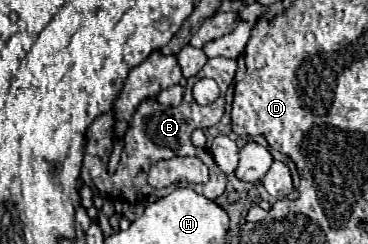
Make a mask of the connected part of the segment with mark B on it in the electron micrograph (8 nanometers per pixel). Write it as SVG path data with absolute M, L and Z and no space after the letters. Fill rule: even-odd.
M214 57L214 59L208 59L206 65L200 69L198 75L190 77L190 87L186 89L186 95L182 99L182 103L178 107L162 107L156 99L146 99L140 103L140 107L136 109L136 113L132 115L130 123L128 123L128 129L126 129L126 135L124 135L124 147L122 147L122 155L120 155L120 165L118 165L118 171L114 175L108 173L106 165L108 165L108 151L106 151L106 131L100 131L100 123L98 119L86 129L86 147L84 147L84 163L82 163L82 173L80 173L80 179L84 185L96 189L98 193L106 195L108 199L124 199L128 203L140 203L144 201L148 195L156 195L156 197L164 197L168 195L170 191L164 189L164 191L156 191L148 185L146 181L146 175L148 175L148 169L152 163L160 161L160 159L172 159L174 155L196 155L200 157L208 169L210 169L210 181L206 185L194 185L196 193L208 197L208 199L216 199L224 193L226 189L226 175L218 169L218 165L214 163L212 155L208 155L206 149L198 149L190 143L190 135L194 129L198 127L212 127L220 121L220 117L224 115L224 95L226 95L226 89L228 85L232 83L234 79L234 73L236 73L236 61L234 59L226 59L226 57ZM200 77L214 77L214 81L218 83L220 87L220 97L202 107L194 101L192 97L192 85L200 79Z

